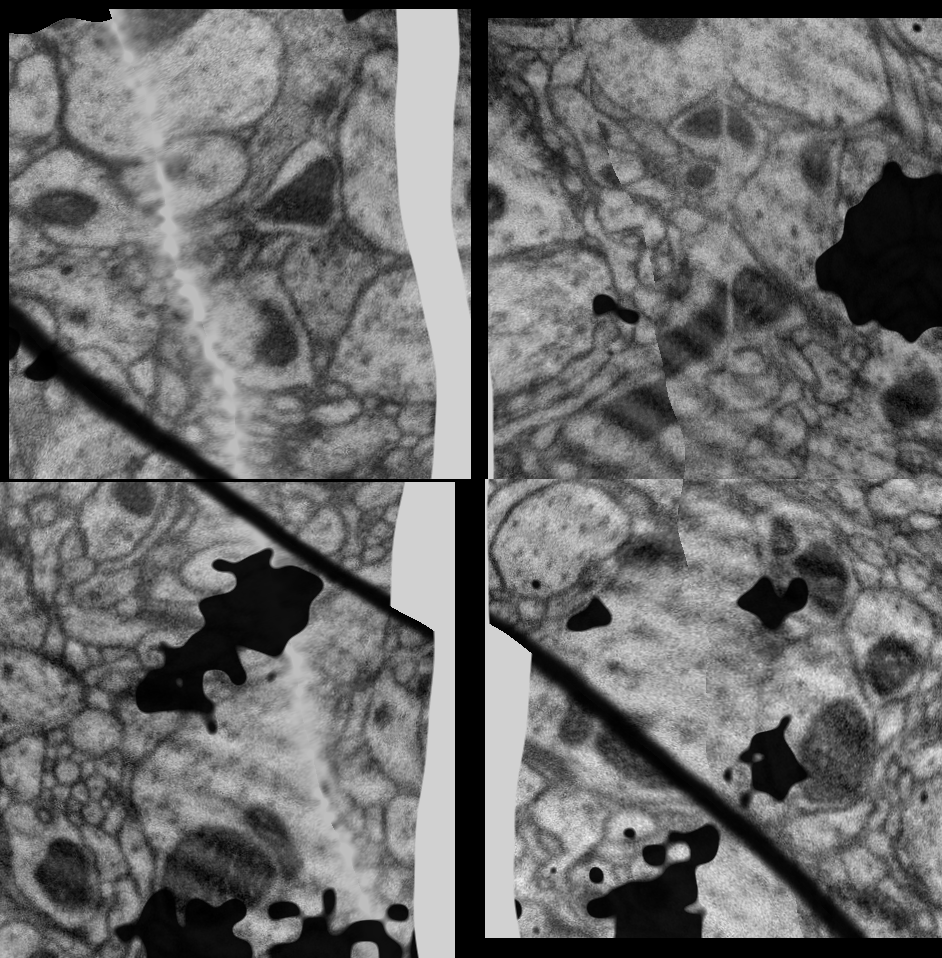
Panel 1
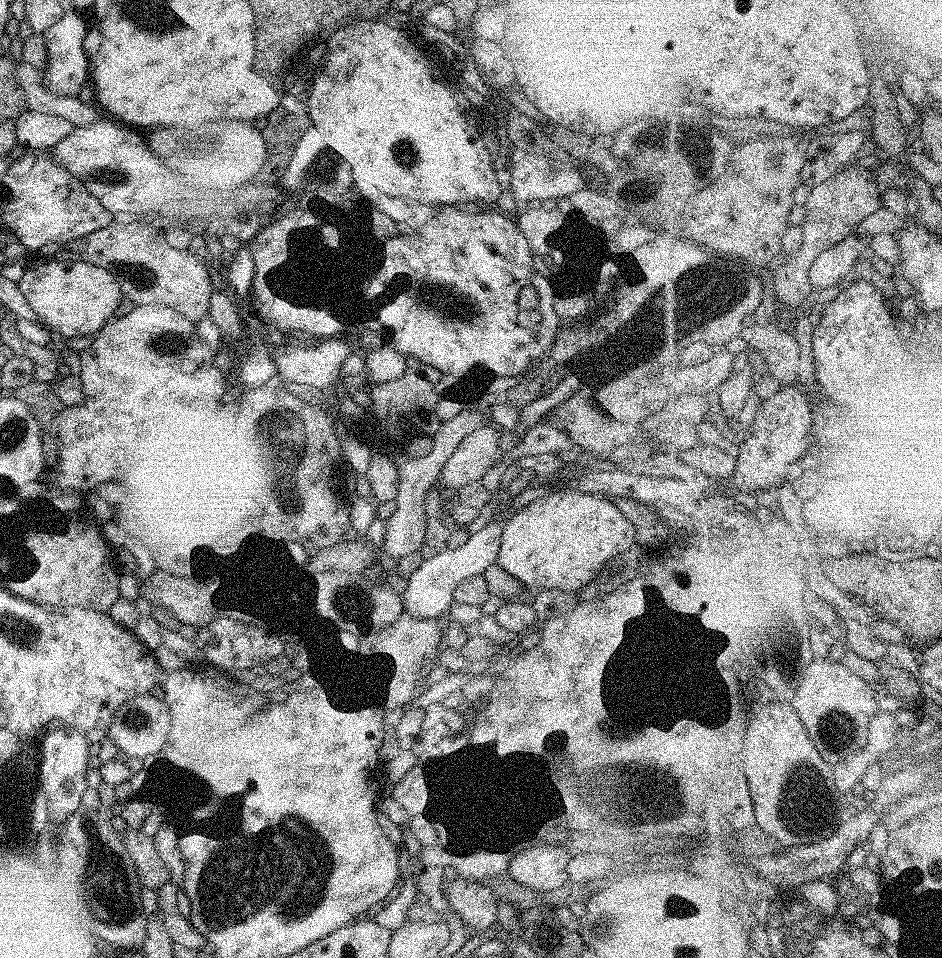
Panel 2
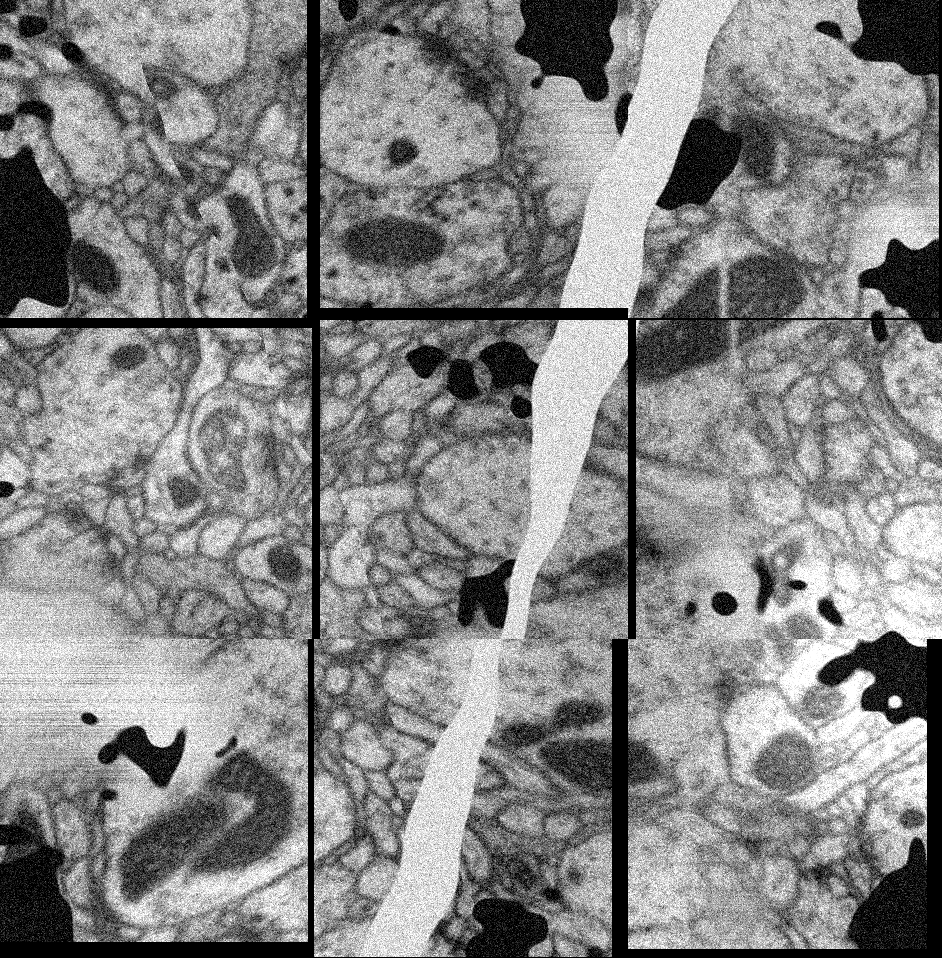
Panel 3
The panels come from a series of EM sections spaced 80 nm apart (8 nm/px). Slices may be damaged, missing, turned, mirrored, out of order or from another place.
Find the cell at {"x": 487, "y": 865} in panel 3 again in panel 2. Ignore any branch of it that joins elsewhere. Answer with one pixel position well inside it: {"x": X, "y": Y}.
{"x": 479, "y": 911}

